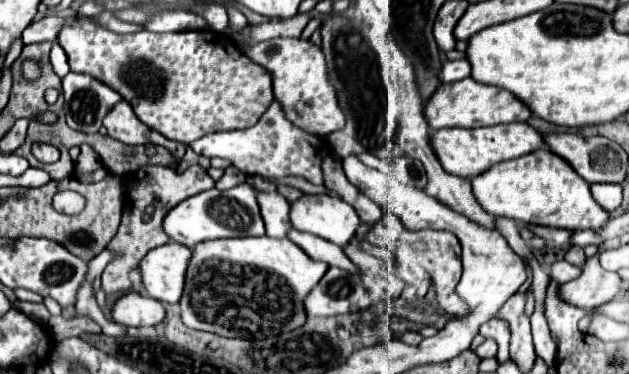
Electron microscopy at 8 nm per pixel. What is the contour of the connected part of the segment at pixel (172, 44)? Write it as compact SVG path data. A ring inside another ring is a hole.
M68 16L56 42L64 48L72 72L90 74L114 88L134 108L136 116L152 130L164 134L170 140L192 144L210 132L254 126L274 100L268 70L252 62L236 48L236 42L230 40L232 38L228 34L208 28L166 34L154 34L146 30L134 34L114 34L100 22L94 22L94 18Z

